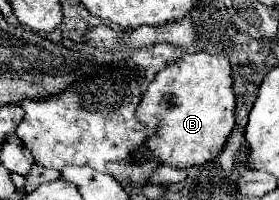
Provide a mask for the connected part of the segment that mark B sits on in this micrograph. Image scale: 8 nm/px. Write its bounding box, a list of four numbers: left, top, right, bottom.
[137,52,235,168]

